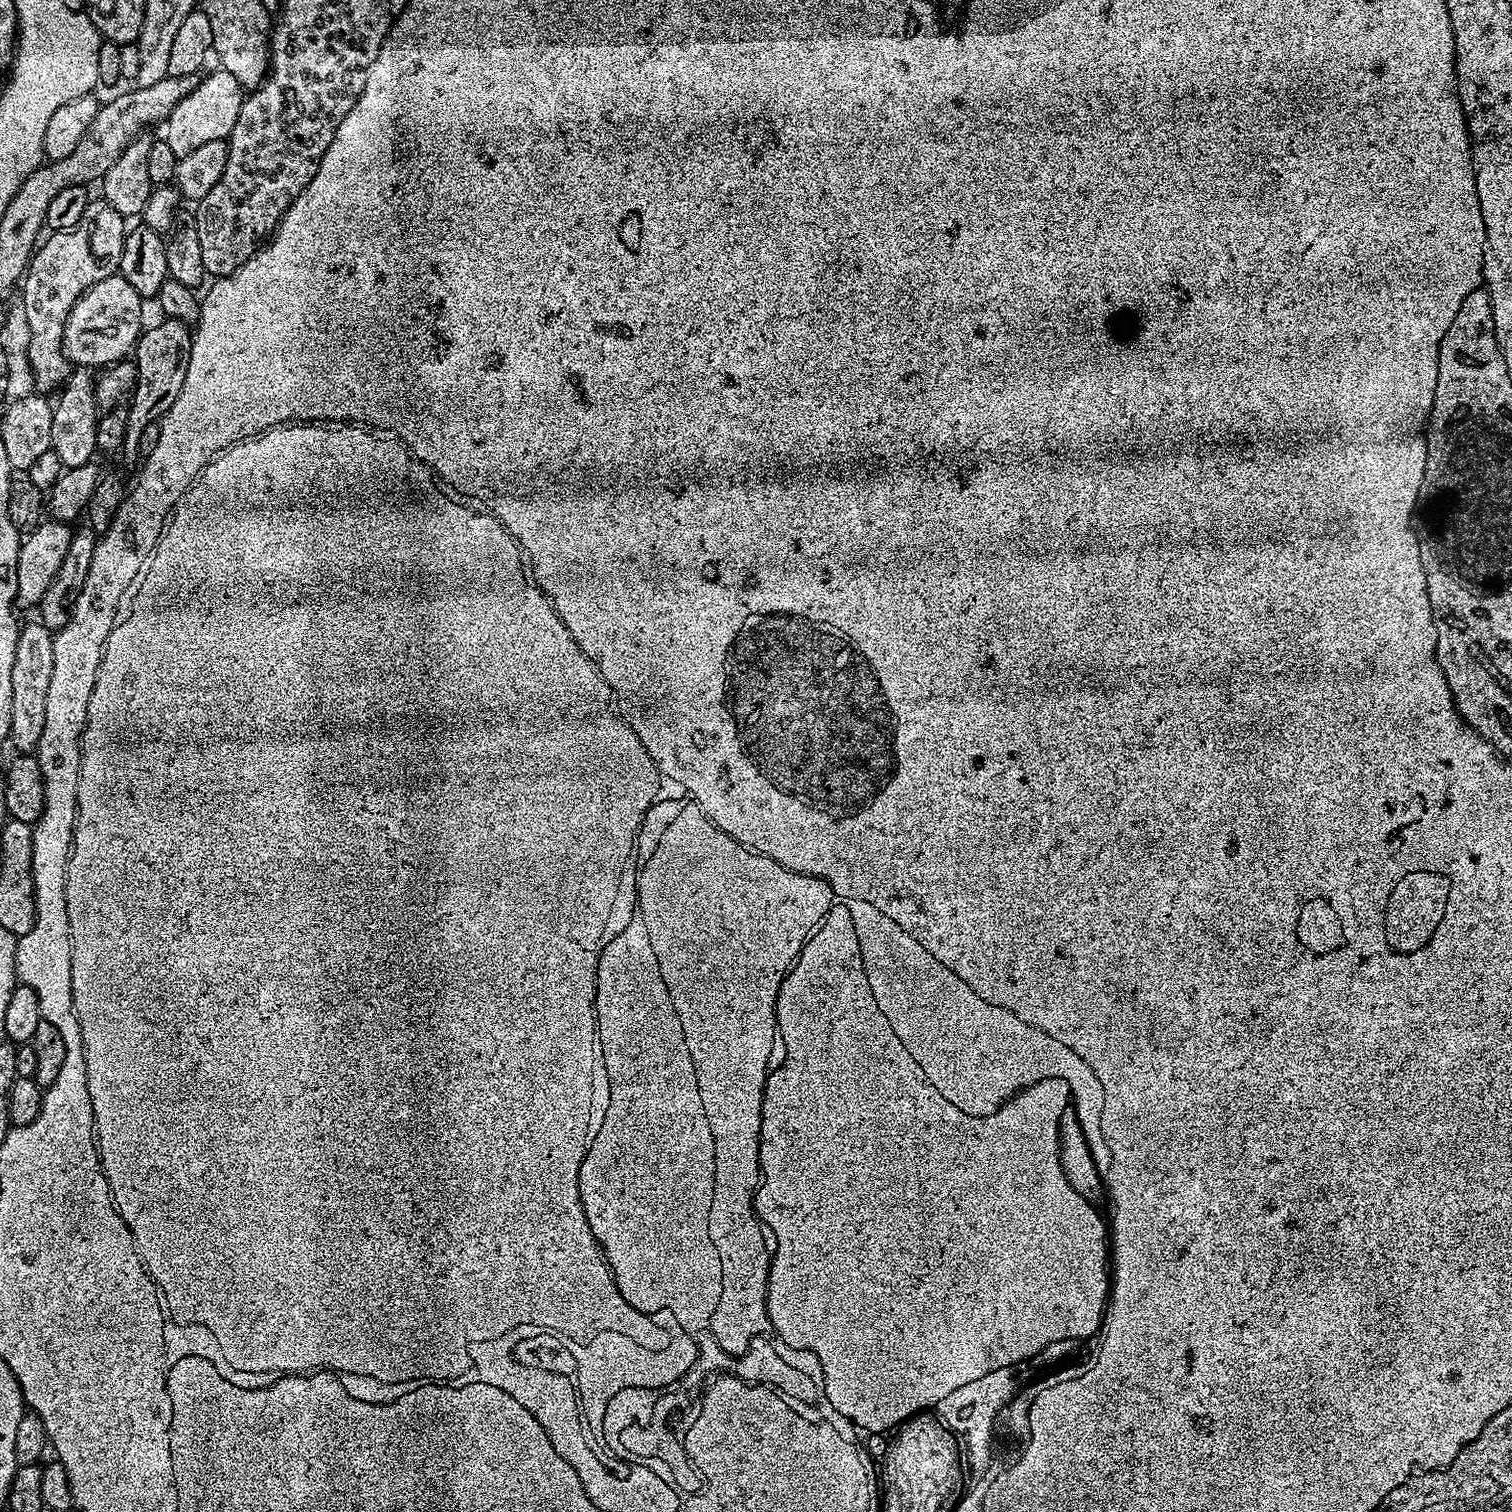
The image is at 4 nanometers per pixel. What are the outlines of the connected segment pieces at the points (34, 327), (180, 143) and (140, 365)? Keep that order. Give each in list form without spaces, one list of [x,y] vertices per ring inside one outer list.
[[[92,198],[78,226],[65,232],[52,232],[49,240],[45,239],[33,251],[22,281],[22,301],[30,326],[29,364],[37,389],[56,390],[67,380],[70,361],[64,354],[64,327],[68,315],[85,292],[102,282],[102,278],[110,278],[119,273],[126,235],[124,224],[125,217],[120,216],[114,206],[102,198]]]
[[[215,70],[209,74],[205,80],[201,79],[174,106],[174,110],[169,114],[166,123],[163,125],[162,139],[174,150],[176,157],[182,157],[198,150],[198,146],[203,146],[206,142],[218,142],[227,140],[230,130],[234,130],[234,122],[238,122],[238,110],[242,110],[246,92],[240,87],[238,78],[234,74],[223,70]]]
[[[172,317],[161,319],[161,323],[141,333],[136,342],[132,359],[136,364],[136,386],[127,405],[127,426],[121,455],[126,459],[137,458],[140,436],[147,424],[158,422],[166,410],[172,407],[186,378],[189,352],[192,349],[189,325]]]

